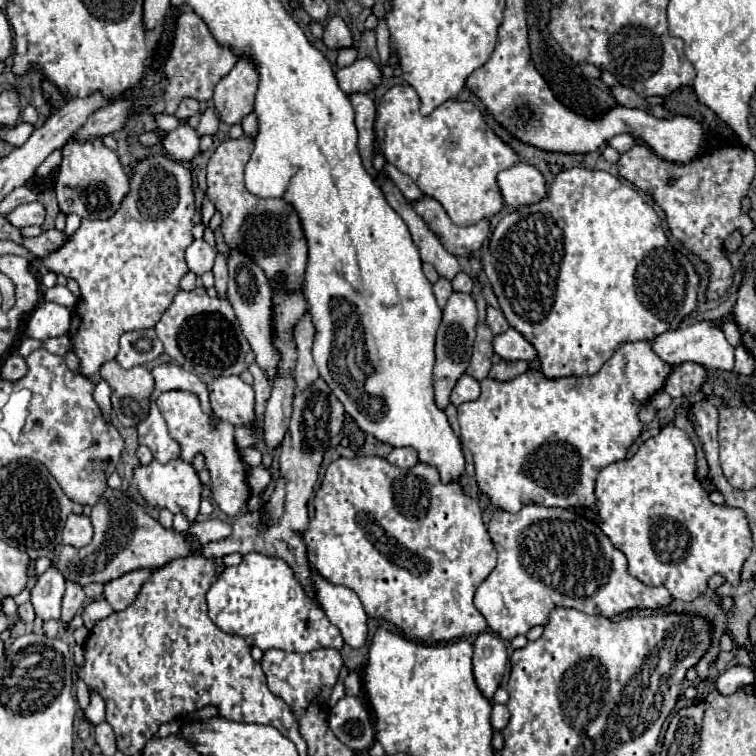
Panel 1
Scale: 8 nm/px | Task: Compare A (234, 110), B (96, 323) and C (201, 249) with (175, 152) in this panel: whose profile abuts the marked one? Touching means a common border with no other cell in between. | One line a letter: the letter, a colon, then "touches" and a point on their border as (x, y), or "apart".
A: apart
B: touches (175, 160)
C: apart

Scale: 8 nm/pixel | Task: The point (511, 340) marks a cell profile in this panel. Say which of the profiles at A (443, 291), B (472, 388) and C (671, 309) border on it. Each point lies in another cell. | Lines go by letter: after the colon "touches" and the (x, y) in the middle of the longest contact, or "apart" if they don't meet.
A: apart
B: apart
C: touches (527, 341)

